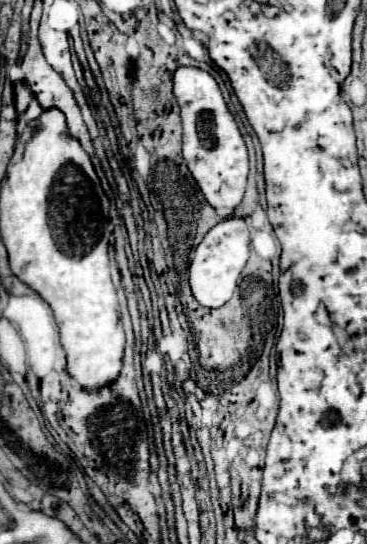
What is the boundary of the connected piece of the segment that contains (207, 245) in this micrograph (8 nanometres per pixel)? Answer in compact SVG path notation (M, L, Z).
M226 219L216 227L212 227L202 239L202 243L196 247L194 259L190 263L190 287L196 301L210 309L226 305L236 289L236 281L242 269L248 263L248 253L250 253L250 237L248 227L242 219Z

